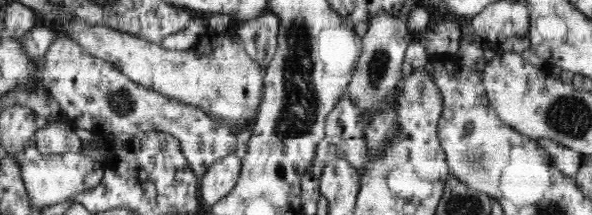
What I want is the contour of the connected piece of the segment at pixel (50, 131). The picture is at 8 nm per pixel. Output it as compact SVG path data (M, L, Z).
M52 122L43 128L37 128L34 143L43 153L80 152L82 140L76 134L76 126L69 122Z

